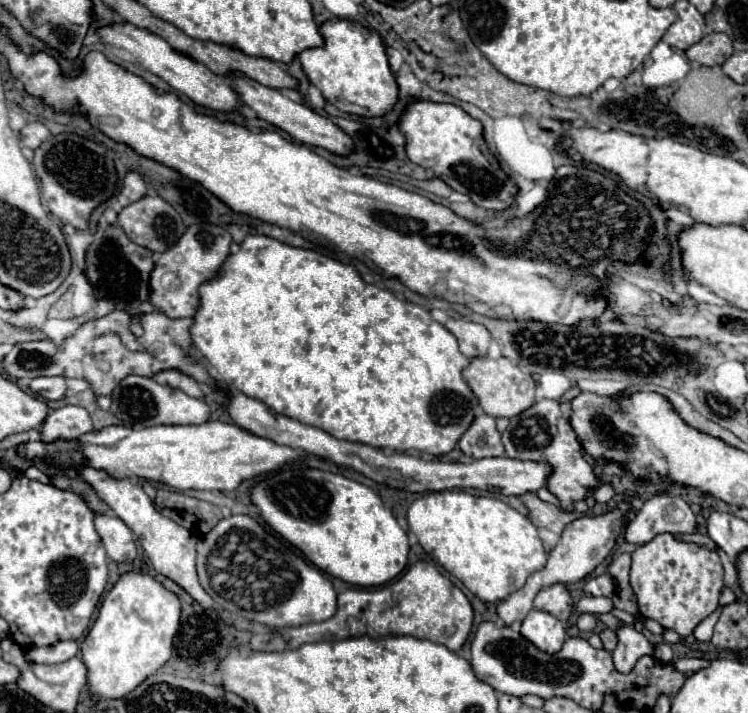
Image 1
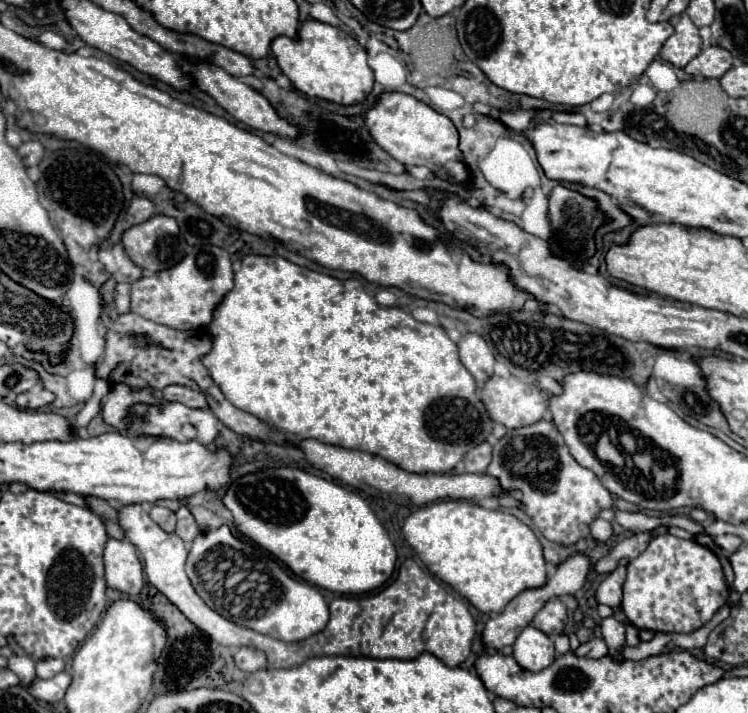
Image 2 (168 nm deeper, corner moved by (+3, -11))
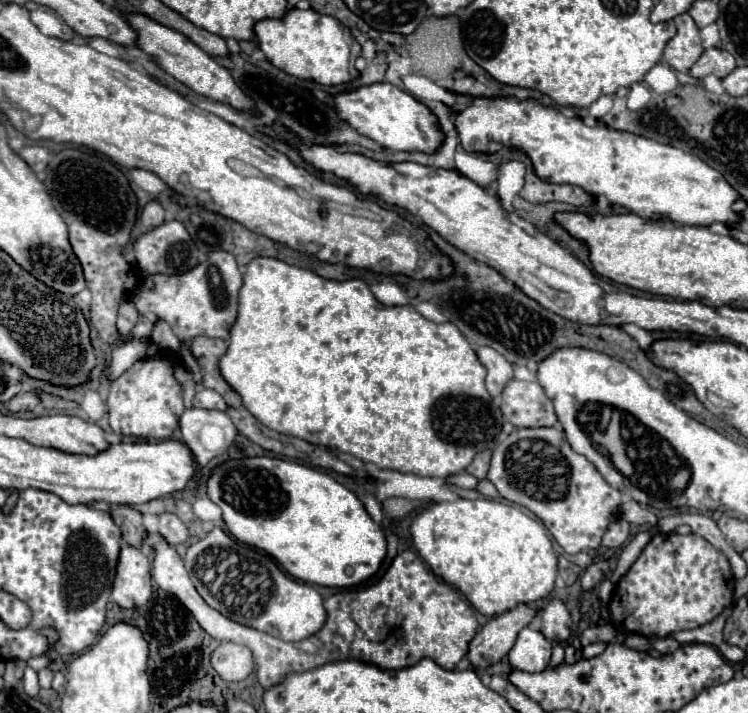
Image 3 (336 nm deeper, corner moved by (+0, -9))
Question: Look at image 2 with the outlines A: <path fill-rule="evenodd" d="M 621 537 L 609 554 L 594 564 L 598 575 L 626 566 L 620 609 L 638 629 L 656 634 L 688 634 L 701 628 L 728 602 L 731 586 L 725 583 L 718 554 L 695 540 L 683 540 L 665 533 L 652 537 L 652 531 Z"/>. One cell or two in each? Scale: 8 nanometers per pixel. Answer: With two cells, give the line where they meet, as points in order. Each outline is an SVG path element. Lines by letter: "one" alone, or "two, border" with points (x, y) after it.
A: two, border (652, 537), (648, 541), (646, 548), (626, 565)

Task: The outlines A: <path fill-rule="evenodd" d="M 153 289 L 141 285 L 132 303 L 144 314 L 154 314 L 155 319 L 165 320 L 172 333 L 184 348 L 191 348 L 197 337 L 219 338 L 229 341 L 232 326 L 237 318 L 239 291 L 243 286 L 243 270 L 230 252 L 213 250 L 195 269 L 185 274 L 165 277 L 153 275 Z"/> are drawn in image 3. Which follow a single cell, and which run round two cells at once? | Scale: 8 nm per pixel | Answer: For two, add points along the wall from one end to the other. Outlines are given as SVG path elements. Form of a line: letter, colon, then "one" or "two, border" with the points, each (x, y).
A: one

